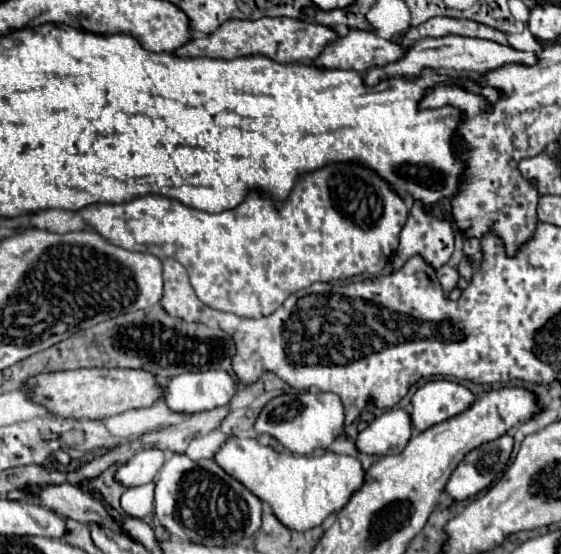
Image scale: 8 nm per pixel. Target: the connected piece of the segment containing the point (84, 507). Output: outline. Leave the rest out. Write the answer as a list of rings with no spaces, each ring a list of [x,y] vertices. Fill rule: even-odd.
[[[61,484],[61,486],[47,486],[47,488],[27,488],[31,494],[37,494],[39,500],[55,510],[59,516],[63,518],[71,518],[77,522],[85,522],[85,524],[97,524],[101,528],[113,530],[121,536],[129,536],[127,530],[121,526],[121,522],[117,522],[113,516],[109,516],[109,512],[105,510],[105,506],[93,498],[91,494],[83,492],[79,486],[71,486],[71,484]]]

